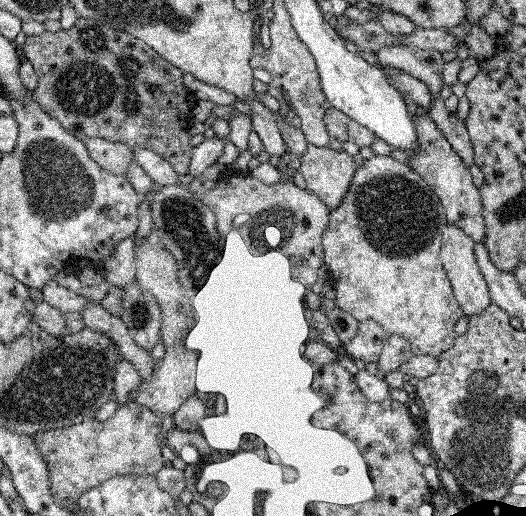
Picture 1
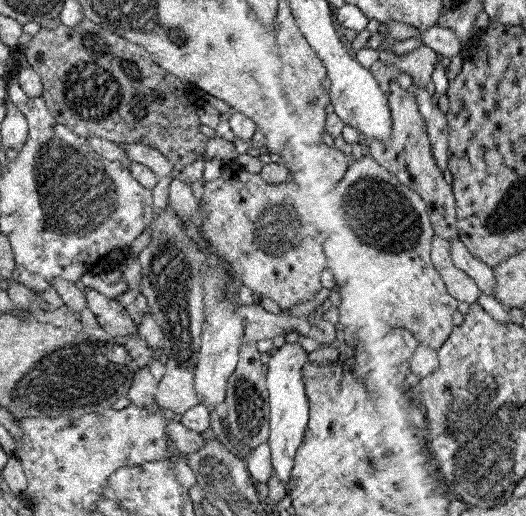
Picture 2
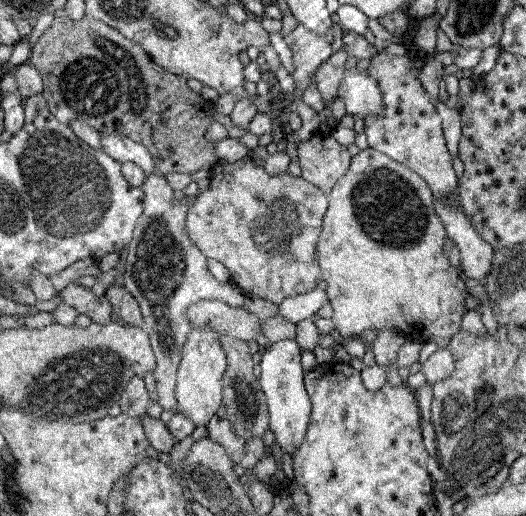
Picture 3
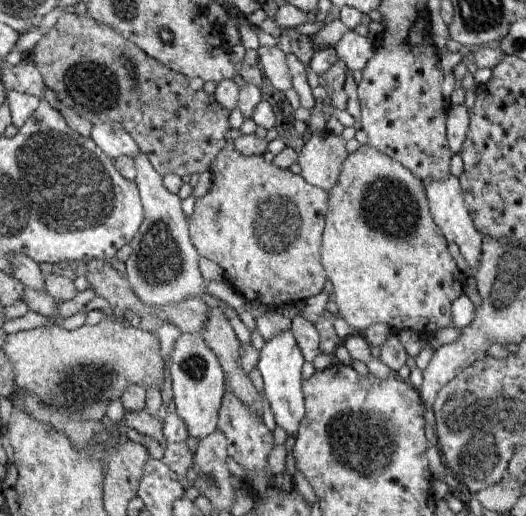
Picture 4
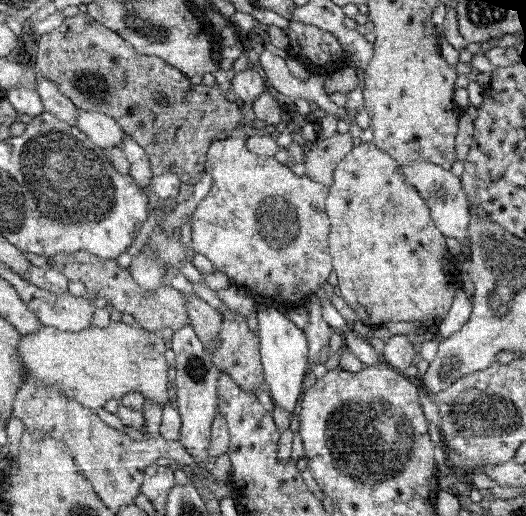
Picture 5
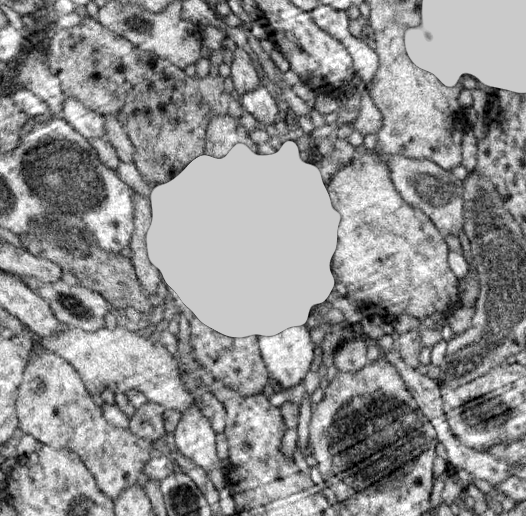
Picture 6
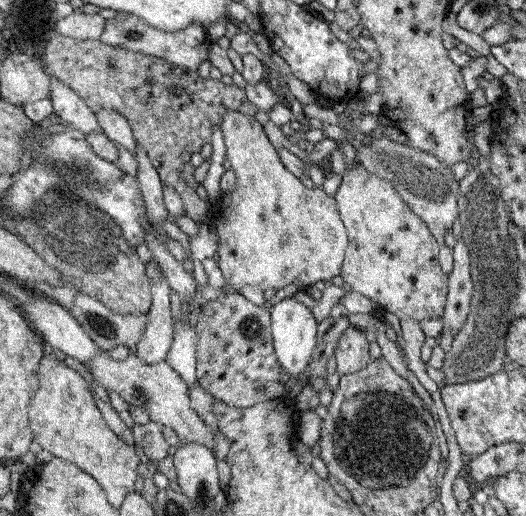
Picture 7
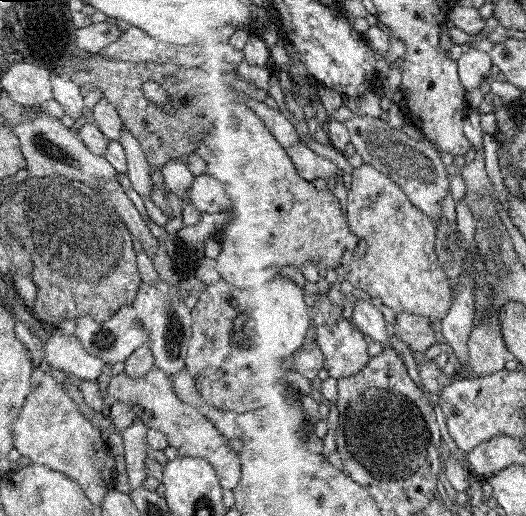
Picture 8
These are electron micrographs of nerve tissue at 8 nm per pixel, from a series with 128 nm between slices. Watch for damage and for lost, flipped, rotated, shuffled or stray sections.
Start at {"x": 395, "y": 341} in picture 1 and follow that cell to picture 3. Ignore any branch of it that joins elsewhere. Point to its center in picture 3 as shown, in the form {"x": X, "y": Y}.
{"x": 375, "y": 378}

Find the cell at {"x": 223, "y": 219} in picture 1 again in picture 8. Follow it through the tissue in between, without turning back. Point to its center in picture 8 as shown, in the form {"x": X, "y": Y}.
{"x": 281, "y": 222}

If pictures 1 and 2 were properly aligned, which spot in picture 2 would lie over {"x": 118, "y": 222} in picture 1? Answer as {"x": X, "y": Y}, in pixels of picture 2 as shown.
{"x": 135, "y": 224}

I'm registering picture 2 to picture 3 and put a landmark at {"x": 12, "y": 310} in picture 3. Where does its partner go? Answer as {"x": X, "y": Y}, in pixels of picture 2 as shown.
{"x": 23, "y": 305}

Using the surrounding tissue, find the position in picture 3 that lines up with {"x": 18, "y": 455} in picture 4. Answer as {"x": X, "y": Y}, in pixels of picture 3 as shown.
{"x": 18, "y": 455}

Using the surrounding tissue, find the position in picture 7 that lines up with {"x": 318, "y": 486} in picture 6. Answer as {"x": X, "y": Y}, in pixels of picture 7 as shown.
{"x": 317, "y": 477}

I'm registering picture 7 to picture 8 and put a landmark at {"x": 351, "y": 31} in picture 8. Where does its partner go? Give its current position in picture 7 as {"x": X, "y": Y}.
{"x": 344, "y": 41}

